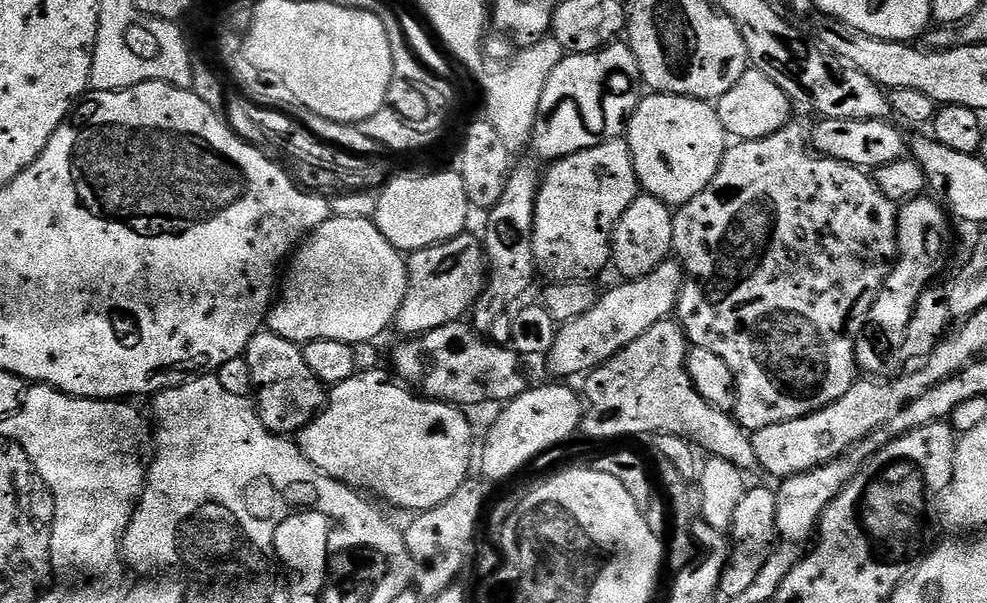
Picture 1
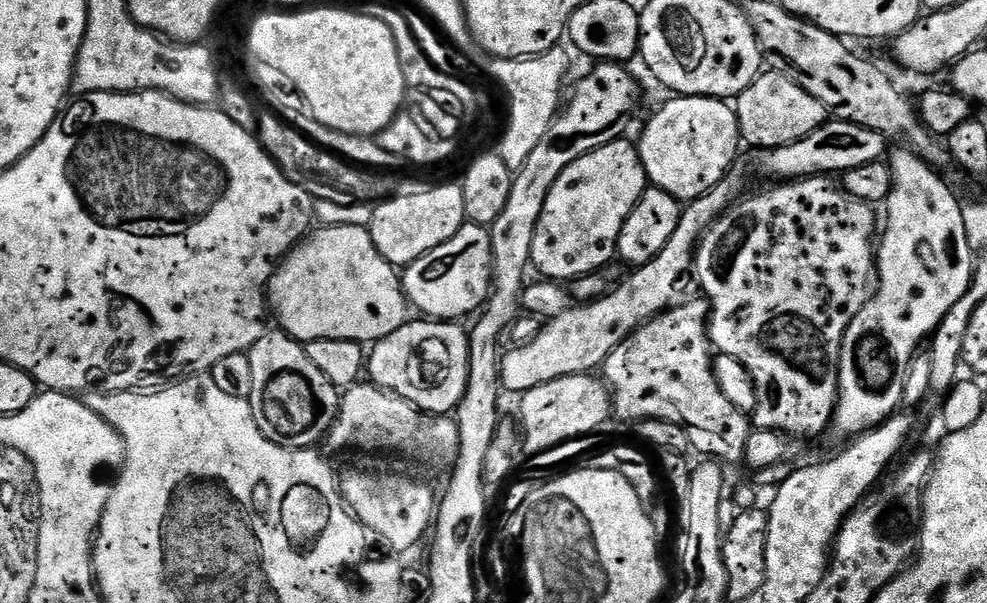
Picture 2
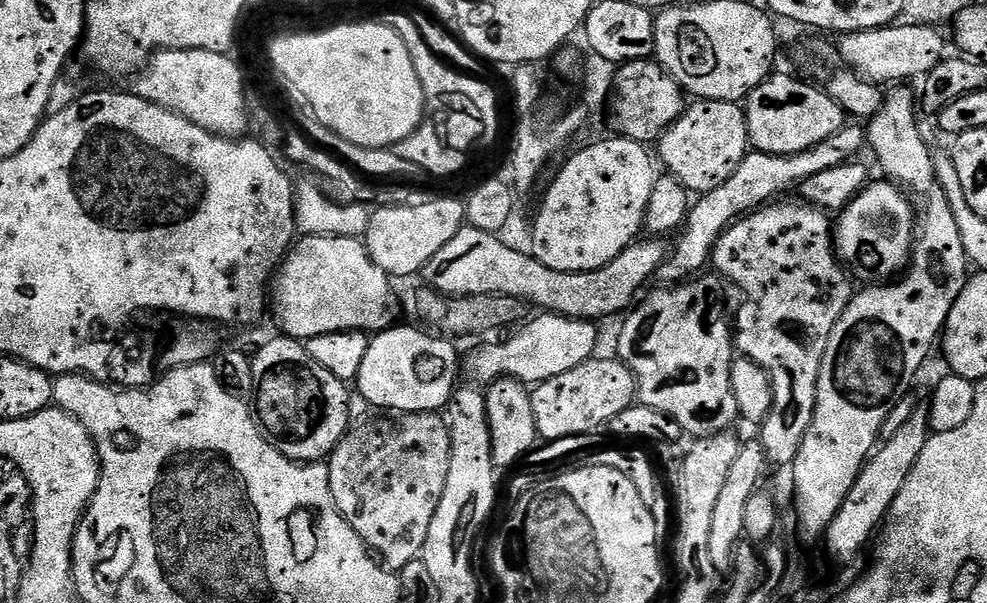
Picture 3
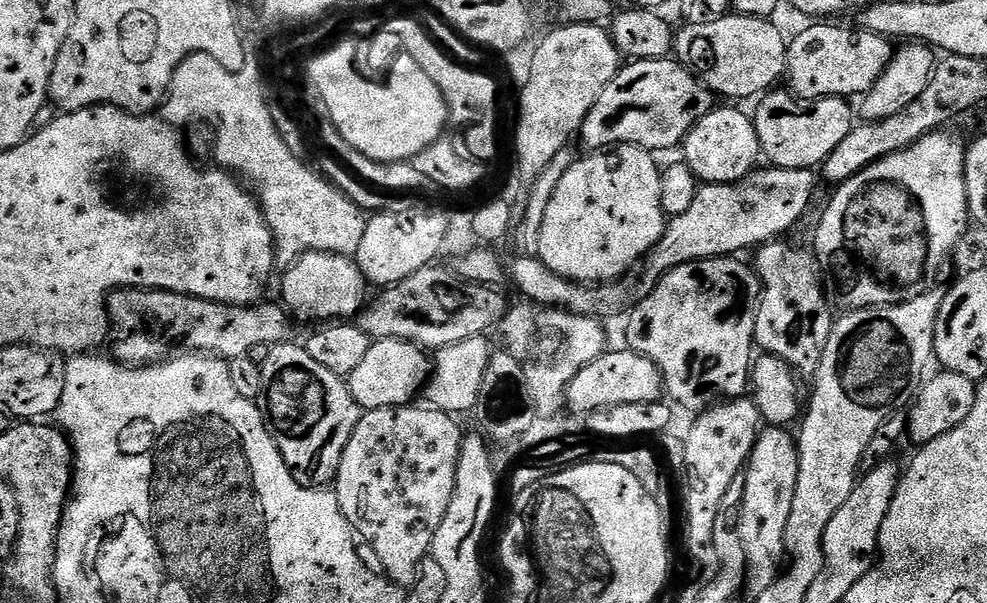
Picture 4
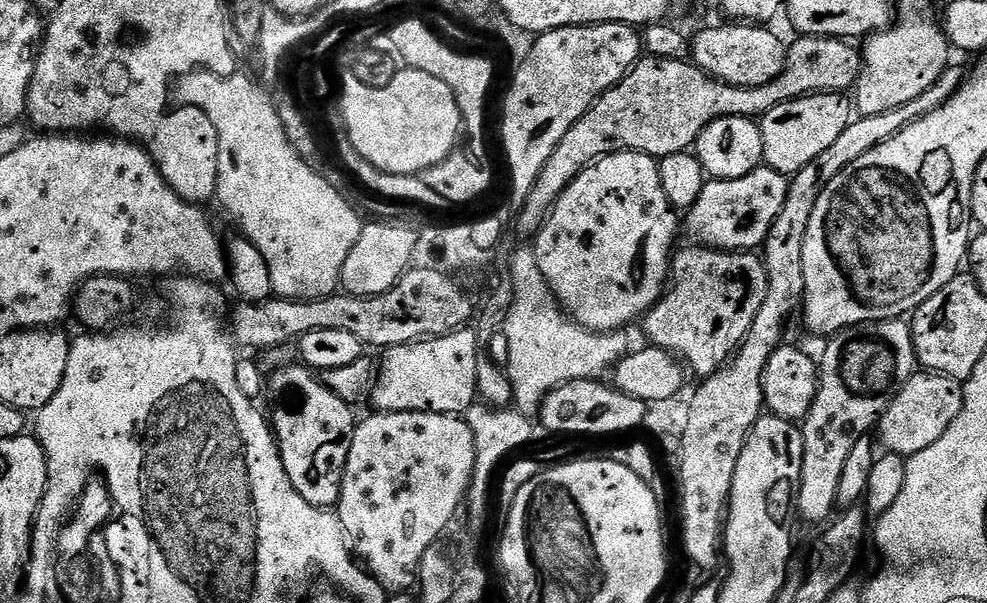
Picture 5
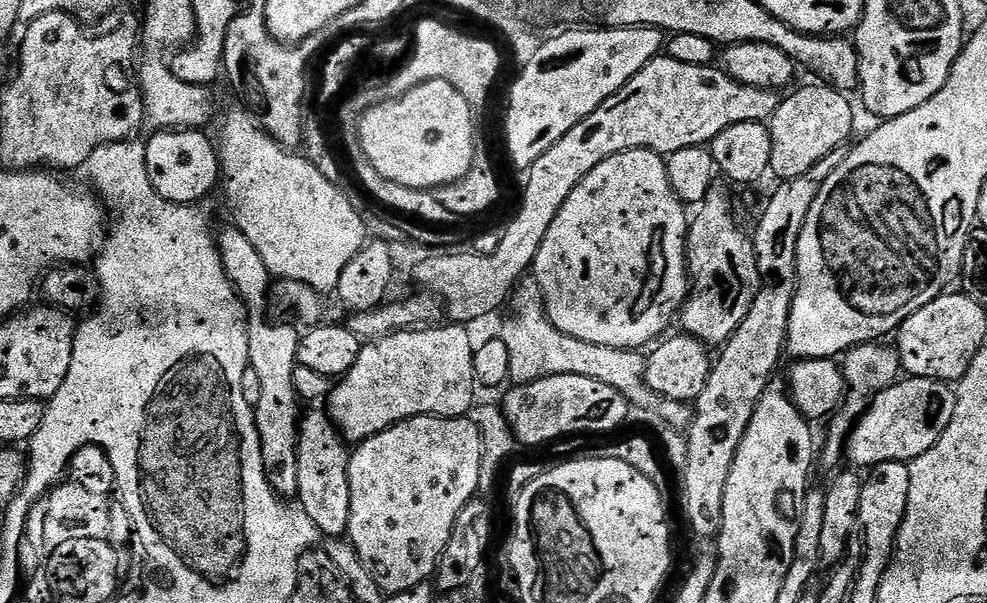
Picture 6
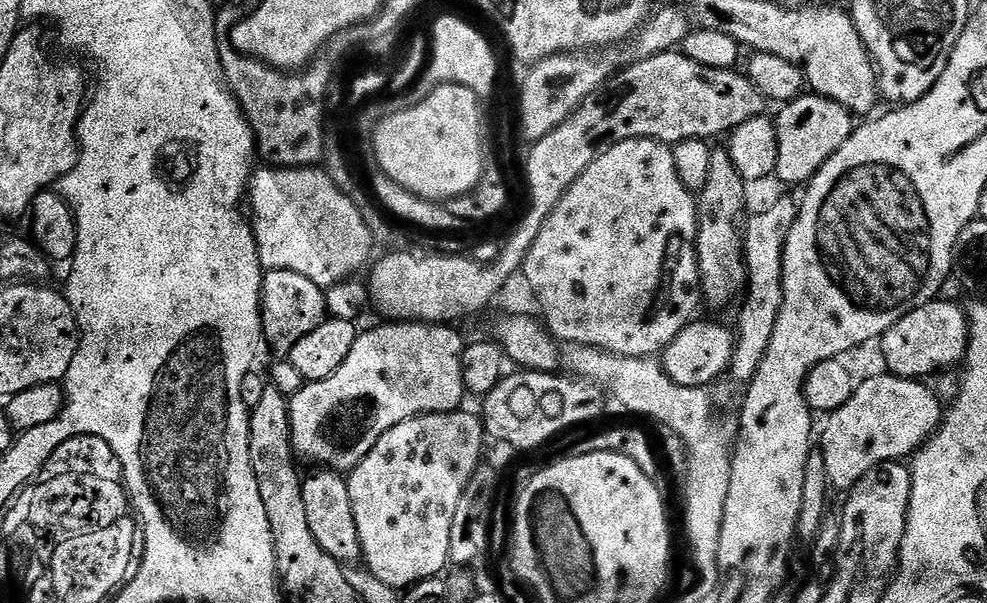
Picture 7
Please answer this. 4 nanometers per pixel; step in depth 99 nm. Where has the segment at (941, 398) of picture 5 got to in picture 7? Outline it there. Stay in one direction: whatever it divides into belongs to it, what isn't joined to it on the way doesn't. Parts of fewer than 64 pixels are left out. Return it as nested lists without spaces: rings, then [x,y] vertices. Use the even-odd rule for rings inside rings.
[[[883,375],[861,379],[850,402],[827,417],[822,455],[828,483],[833,489],[851,490],[881,464],[911,457],[928,443],[945,419],[945,405],[940,405],[935,390],[927,388],[927,383]]]

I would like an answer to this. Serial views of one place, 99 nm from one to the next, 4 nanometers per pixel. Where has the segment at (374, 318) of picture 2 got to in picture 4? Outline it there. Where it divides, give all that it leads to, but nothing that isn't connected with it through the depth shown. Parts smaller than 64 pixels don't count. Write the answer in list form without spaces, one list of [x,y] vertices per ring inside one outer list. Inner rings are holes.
[[[304,252],[294,263],[287,265],[285,272],[288,273],[280,284],[279,299],[293,317],[302,316],[306,320],[320,320],[316,322],[340,322],[345,318],[355,317],[366,303],[365,278],[361,275],[355,259],[347,255],[334,252]]]

